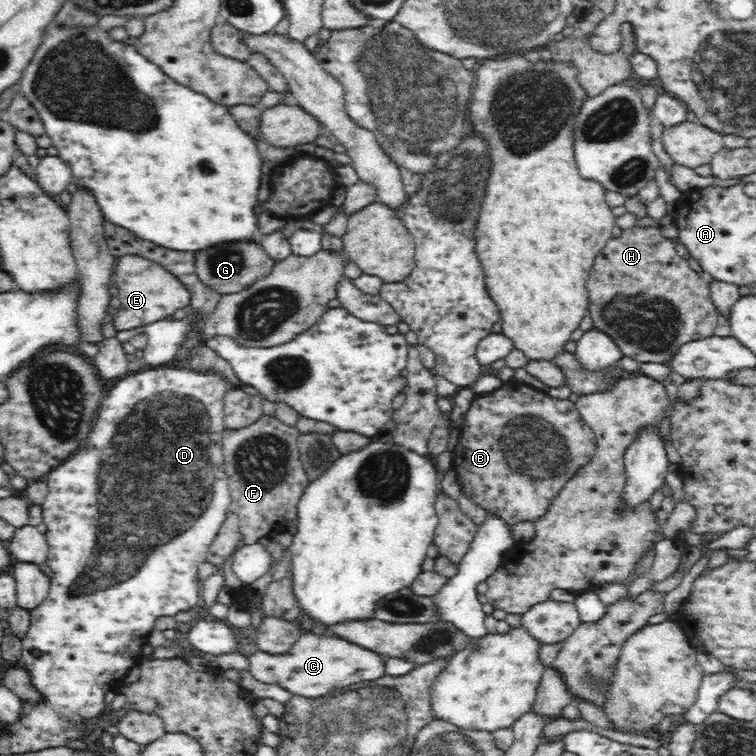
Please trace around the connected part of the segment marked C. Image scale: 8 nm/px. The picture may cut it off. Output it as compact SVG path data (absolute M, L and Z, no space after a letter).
M305 633L286 654L268 654L262 651L249 655L247 672L262 683L278 683L300 697L326 697L338 689L350 688L364 681L377 681L387 674L384 657L374 651L340 638L326 638Z

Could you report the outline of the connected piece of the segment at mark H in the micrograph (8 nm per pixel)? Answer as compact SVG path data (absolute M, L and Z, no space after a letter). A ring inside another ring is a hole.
M632 227L622 230L618 238L611 238L609 247L602 249L587 275L590 306L587 314L594 320L594 328L608 333L622 349L638 363L666 365L678 348L687 342L712 336L718 324L718 312L713 305L709 286L700 275L692 272L688 264L676 256L674 243L663 238L657 227Z

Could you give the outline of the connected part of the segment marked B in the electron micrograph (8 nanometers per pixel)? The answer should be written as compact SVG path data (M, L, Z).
M504 382L489 393L474 396L460 429L451 461L460 493L510 527L520 522L538 522L562 488L596 452L595 435L583 421L574 402L552 397L545 390L526 384Z

